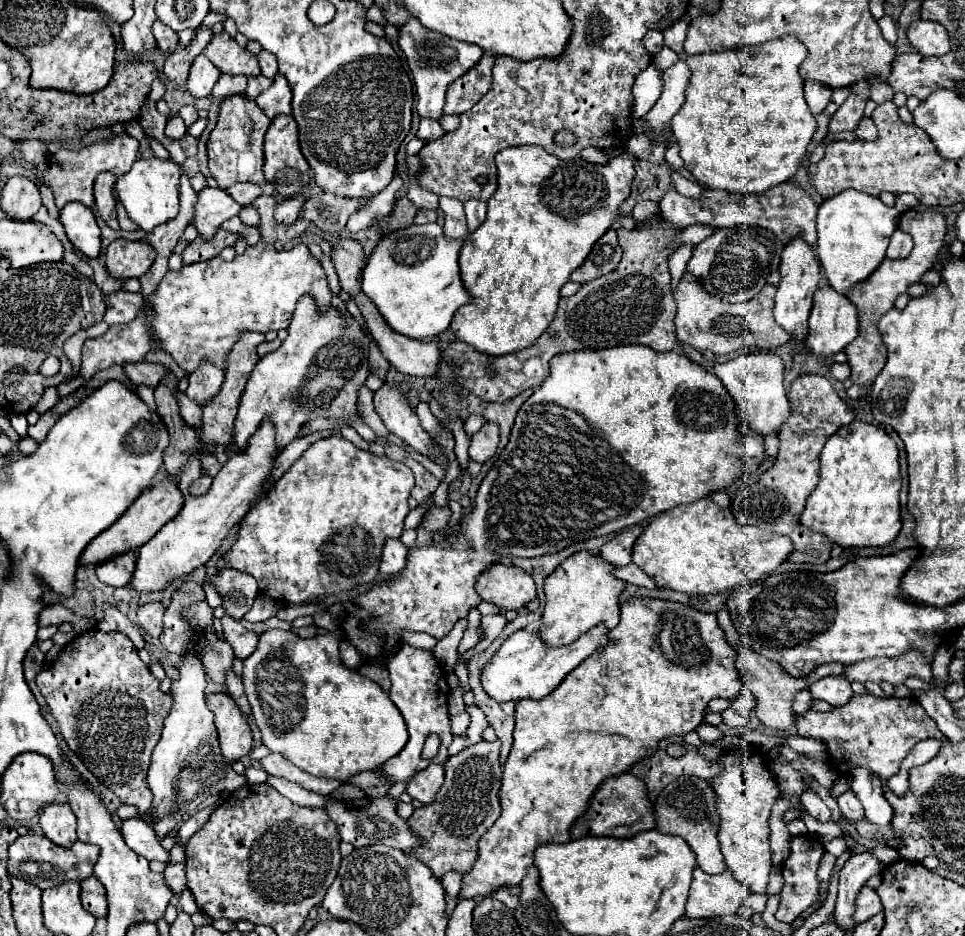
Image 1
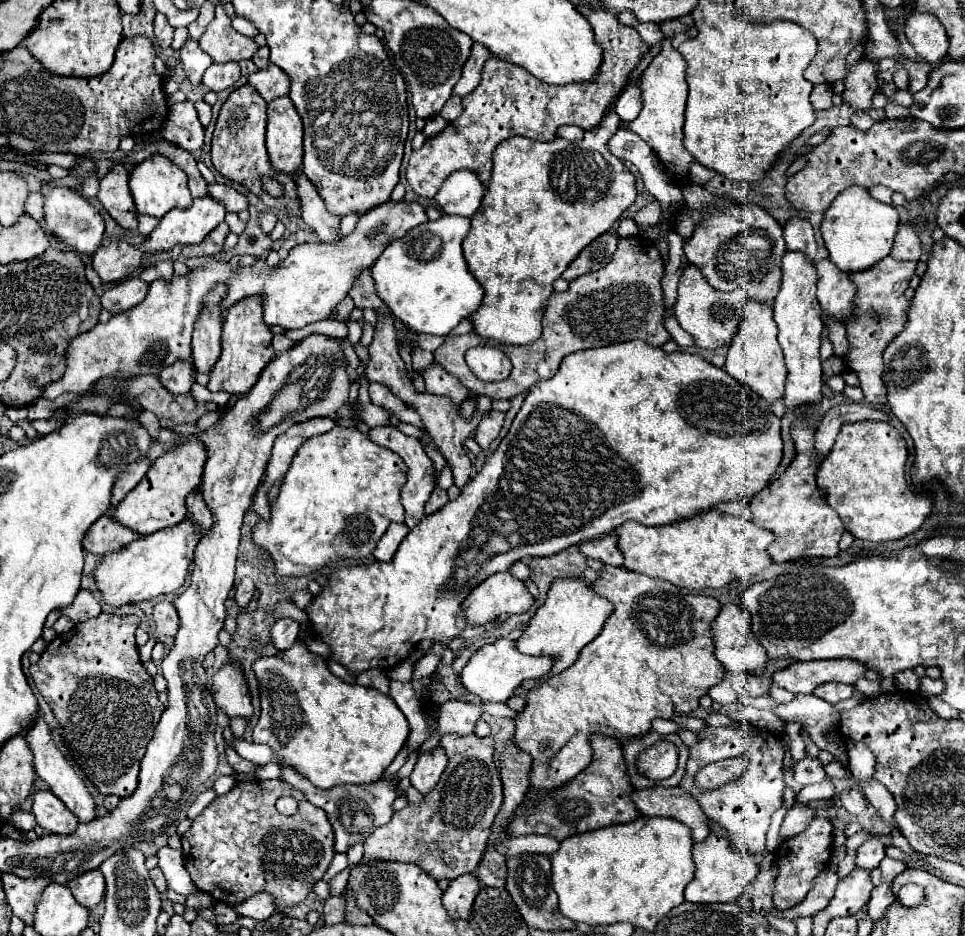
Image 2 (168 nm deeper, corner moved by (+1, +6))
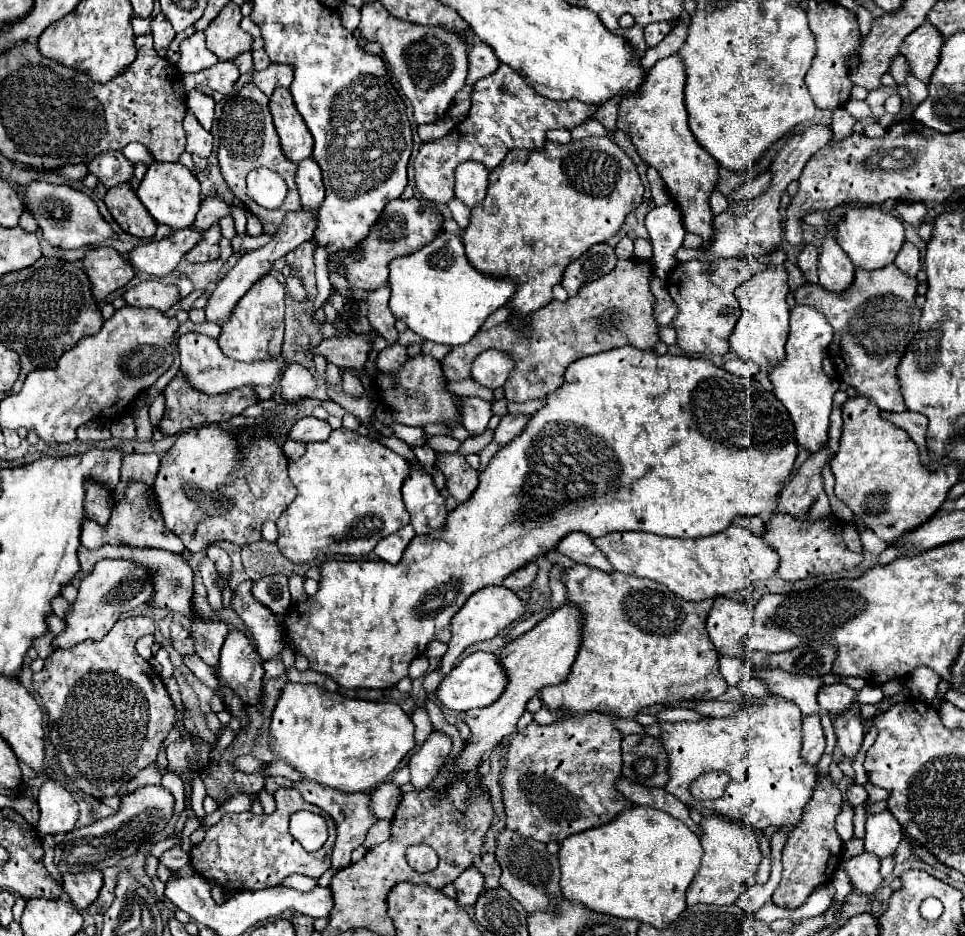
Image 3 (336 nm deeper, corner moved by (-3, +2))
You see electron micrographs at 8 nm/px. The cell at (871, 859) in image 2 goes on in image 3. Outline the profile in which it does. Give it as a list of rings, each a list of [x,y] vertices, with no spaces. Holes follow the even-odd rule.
[[[889,810],[873,814],[865,824],[865,850],[883,858],[895,852],[901,836],[903,828]]]

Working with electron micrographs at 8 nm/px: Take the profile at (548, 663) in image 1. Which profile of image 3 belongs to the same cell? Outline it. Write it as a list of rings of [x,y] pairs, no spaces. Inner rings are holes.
[[[475,652],[465,660],[461,660],[449,672],[449,676],[441,680],[439,688],[435,690],[435,696],[445,708],[455,712],[465,712],[471,708],[489,706],[491,702],[495,702],[495,698],[501,696],[501,690],[505,690],[505,670],[501,670],[501,662],[497,662],[497,656],[487,652]]]

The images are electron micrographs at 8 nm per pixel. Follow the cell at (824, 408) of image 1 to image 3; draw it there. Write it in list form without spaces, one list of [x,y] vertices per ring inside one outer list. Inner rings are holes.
[[[773,514],[767,532],[763,534],[763,540],[777,550],[781,558],[779,576],[785,582],[797,582],[807,576],[851,570],[863,560],[863,554],[851,552],[845,546],[841,522],[835,516],[825,516],[825,520],[817,520],[817,522],[803,522],[803,520],[793,520],[791,516],[785,514]]]

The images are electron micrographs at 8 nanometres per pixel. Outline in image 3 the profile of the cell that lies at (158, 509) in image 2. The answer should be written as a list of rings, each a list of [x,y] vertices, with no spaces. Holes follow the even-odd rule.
[[[201,426],[201,428],[195,428],[195,430],[187,430],[183,434],[179,434],[179,438],[175,440],[175,444],[171,446],[171,450],[167,450],[161,458],[161,468],[159,468],[159,474],[157,474],[157,480],[155,480],[155,496],[157,496],[157,502],[159,502],[159,508],[161,508],[161,514],[165,518],[165,526],[169,526],[169,530],[173,530],[173,534],[177,534],[183,544],[187,546],[189,552],[203,552],[211,542],[217,542],[217,540],[229,540],[233,544],[251,544],[251,542],[257,542],[261,540],[261,524],[265,520],[277,520],[281,516],[281,512],[295,500],[297,496],[297,488],[293,486],[293,482],[289,480],[287,476],[287,466],[289,466],[289,460],[287,456],[283,454],[283,450],[279,448],[279,444],[275,442],[275,436],[255,436],[251,438],[249,446],[241,446],[237,444],[237,432],[231,430],[231,428],[219,428],[219,426]]]

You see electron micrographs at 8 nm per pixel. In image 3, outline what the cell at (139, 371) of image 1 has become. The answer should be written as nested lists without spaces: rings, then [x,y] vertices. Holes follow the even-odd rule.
[[[189,332],[189,334],[183,334],[179,338],[179,352],[181,352],[181,372],[197,390],[201,390],[205,394],[223,394],[223,392],[229,392],[233,388],[245,386],[245,384],[271,386],[285,368],[283,356],[269,358],[269,360],[257,360],[251,364],[231,360],[221,352],[217,340],[203,336],[203,334],[197,334],[197,332]]]

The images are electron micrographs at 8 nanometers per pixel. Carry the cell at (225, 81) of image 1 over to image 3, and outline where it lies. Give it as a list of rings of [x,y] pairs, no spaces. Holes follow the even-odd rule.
[[[217,62],[215,66],[201,70],[197,74],[186,74],[181,78],[185,93],[193,90],[195,86],[209,86],[211,90],[217,90],[221,94],[229,94],[233,90],[233,84],[239,78],[239,70],[233,62]]]

